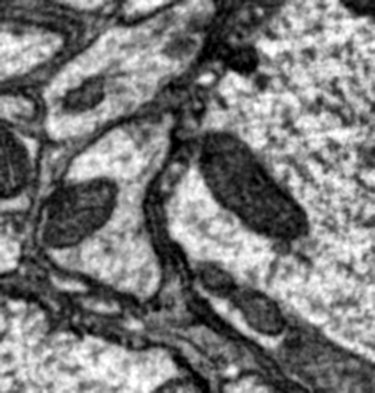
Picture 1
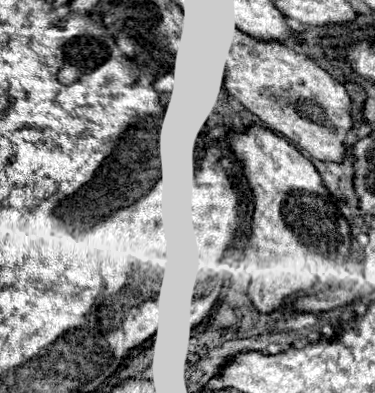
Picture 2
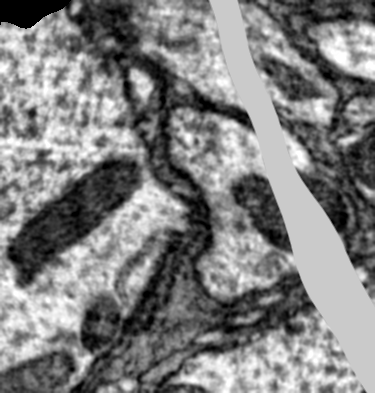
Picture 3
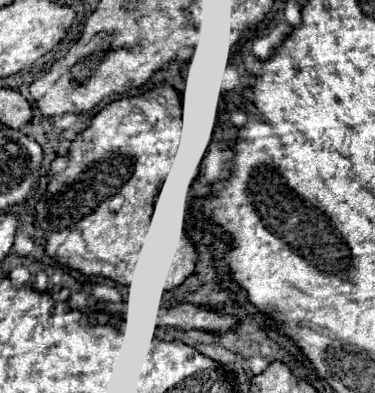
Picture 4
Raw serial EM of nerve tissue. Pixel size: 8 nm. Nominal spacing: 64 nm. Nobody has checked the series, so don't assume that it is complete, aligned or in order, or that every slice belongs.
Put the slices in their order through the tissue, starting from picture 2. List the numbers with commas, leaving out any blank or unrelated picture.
2, 1, 3, 4

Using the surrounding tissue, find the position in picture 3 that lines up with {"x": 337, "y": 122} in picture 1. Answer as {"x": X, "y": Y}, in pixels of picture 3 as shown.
{"x": 10, "y": 141}

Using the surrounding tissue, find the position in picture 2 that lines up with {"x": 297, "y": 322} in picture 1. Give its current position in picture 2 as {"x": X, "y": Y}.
{"x": 81, "y": 324}

